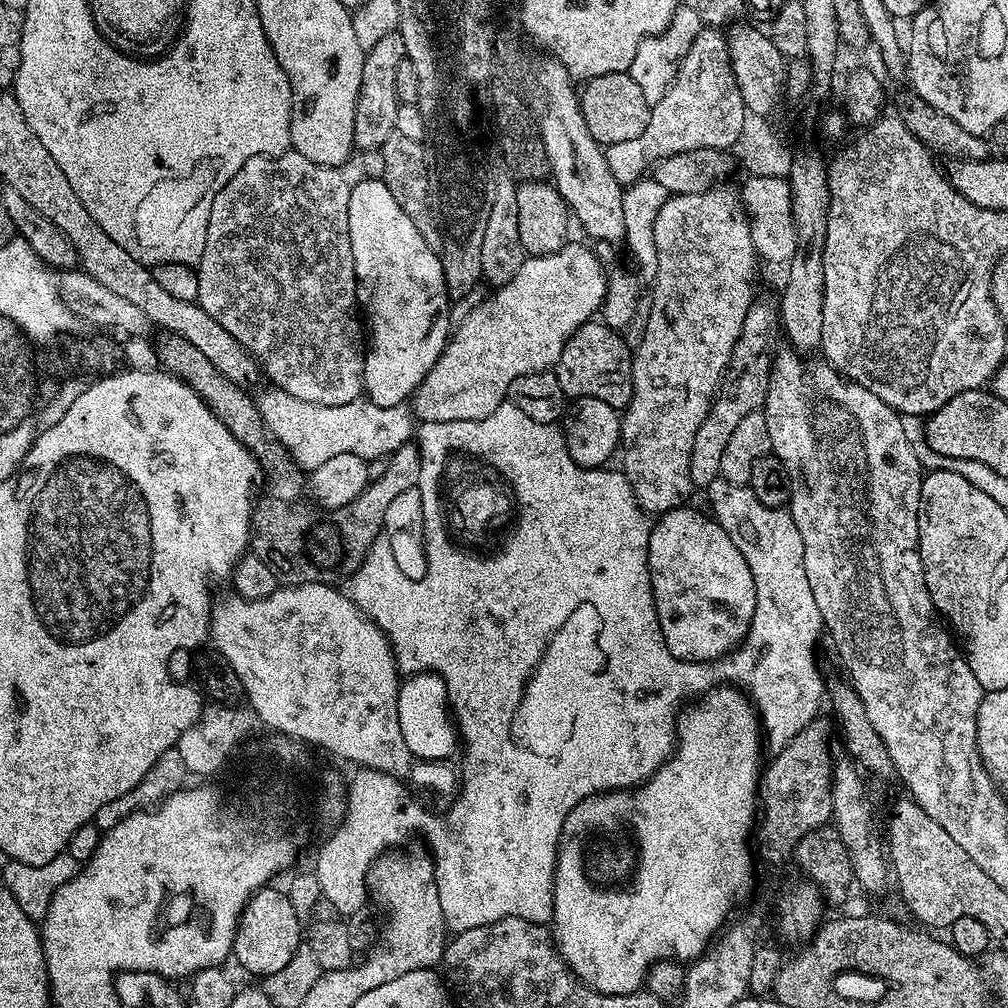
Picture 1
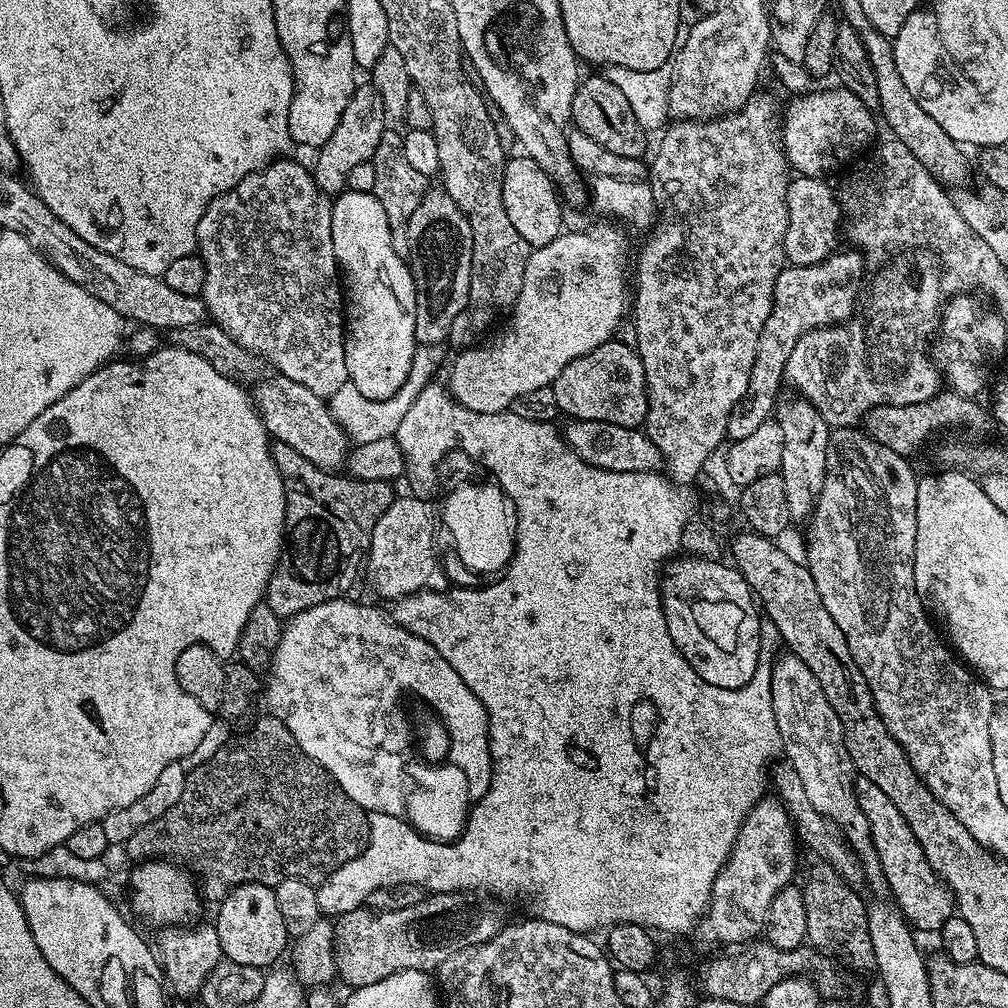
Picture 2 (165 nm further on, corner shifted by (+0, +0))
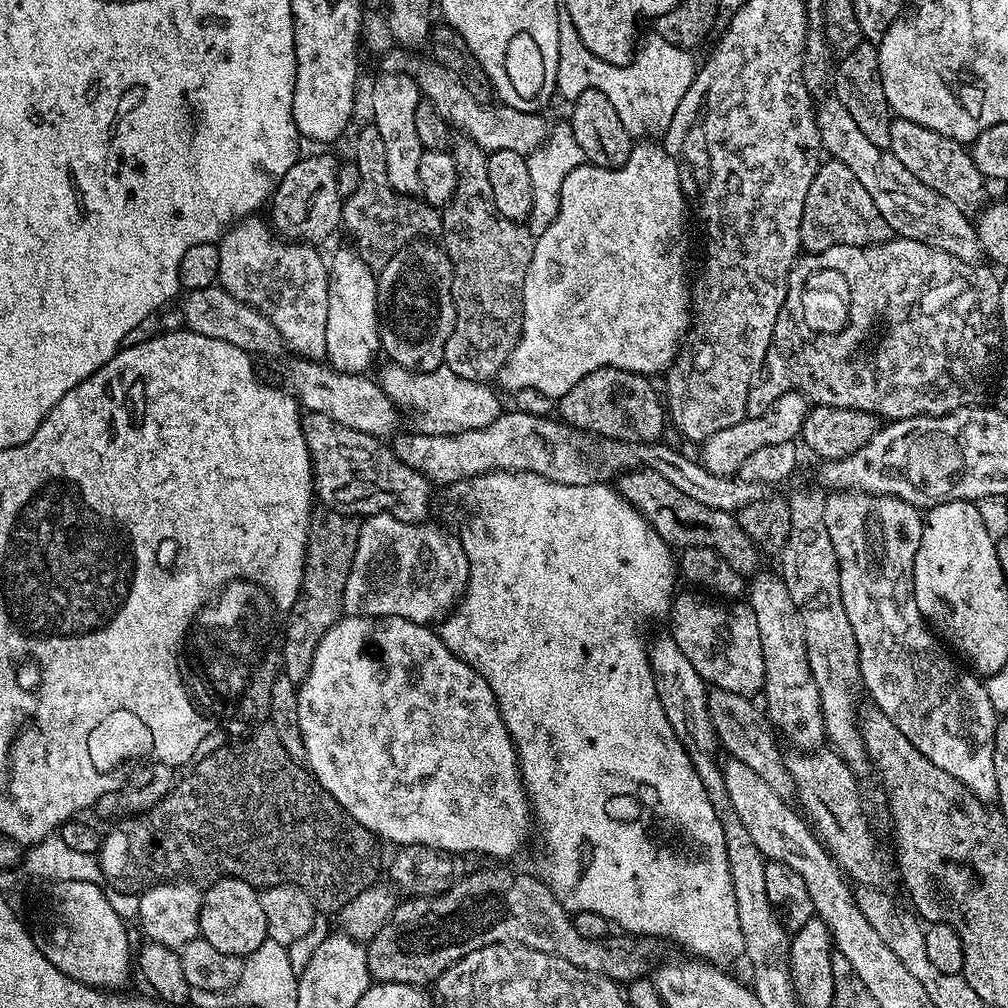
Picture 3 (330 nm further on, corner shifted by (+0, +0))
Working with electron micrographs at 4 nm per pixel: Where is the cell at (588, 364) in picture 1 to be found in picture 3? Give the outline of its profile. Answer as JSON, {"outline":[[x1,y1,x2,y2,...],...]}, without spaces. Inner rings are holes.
{"outline":[[599,368,586,374,574,390,559,397,559,419,572,428,593,432,596,436,639,444,659,441,666,432,666,408,657,385,655,388,652,384,655,383,649,377,640,376,637,372]]}

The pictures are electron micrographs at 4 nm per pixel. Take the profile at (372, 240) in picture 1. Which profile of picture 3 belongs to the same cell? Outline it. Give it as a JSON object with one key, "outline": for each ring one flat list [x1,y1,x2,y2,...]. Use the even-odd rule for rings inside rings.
{"outline":[[351,247,340,248,333,254,332,260,330,256,330,267,328,269,328,305,326,306,326,360,332,367,337,368,339,372,354,372,357,374,367,373,368,367,372,364,372,359,375,358,376,352,381,351,380,347,380,322,381,319,378,315,380,303,378,302,378,294,376,293,376,282,378,279,377,273,366,261,362,259,360,253,353,250]]}

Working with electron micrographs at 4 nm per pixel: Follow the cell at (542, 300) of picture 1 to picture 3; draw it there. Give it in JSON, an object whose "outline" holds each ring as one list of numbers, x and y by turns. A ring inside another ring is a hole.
{"outline":[[648,142,633,143,630,158,626,158,626,162,617,168,599,168,596,164,587,162,580,164,574,170,570,170,570,174,566,174,566,182,562,182,562,190,560,191,560,205,558,206,558,214,554,218,554,222,550,222,550,226,546,226,546,230,541,236,536,237,536,245,534,246,534,258,530,258,530,270,526,270,526,282,524,283,524,321,522,322,522,334,520,340,514,346,514,350,510,354,508,361,502,366,498,377,498,384,504,388,509,388,509,393,515,394,518,390,529,388,530,390,542,390,542,394,559,398,565,396,570,390,574,390,574,386,578,386,578,382,582,382,582,378,586,378,586,374,590,374,599,368,618,368,620,370,630,370,637,372,640,376,649,378,659,377,661,374,667,373,668,368,676,361,676,355,680,353,680,345,690,327,690,272,688,276,688,264,684,259,688,256,688,216,690,220,690,208,684,205,684,192,680,189,680,180,682,184,682,172,678,167,677,161,672,155,664,149,663,143,644,144]]}

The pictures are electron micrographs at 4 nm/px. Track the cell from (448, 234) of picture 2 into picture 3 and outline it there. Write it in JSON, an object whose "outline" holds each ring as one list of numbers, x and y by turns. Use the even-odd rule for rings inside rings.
{"outline":[[413,242,405,244,398,250,398,254,394,254,394,258,390,258,390,262,386,262,384,268,379,269,378,279,376,282,376,293,378,294,378,302,380,303,378,315,380,322,380,347,383,355,388,355,393,360,397,369,405,372,433,372,436,368,441,367,444,363,444,351,446,350,446,342,450,338,450,334,456,325,456,307,454,306,454,298,452,297,452,263,447,252,436,242]]}

